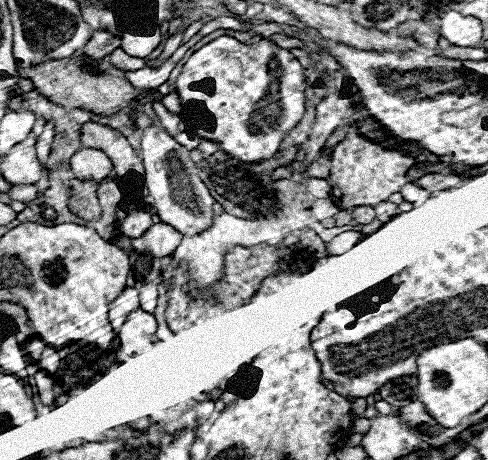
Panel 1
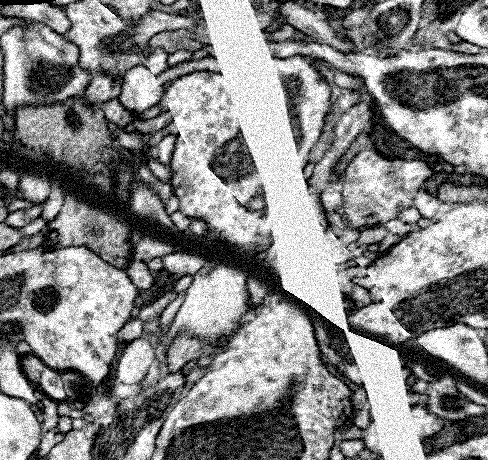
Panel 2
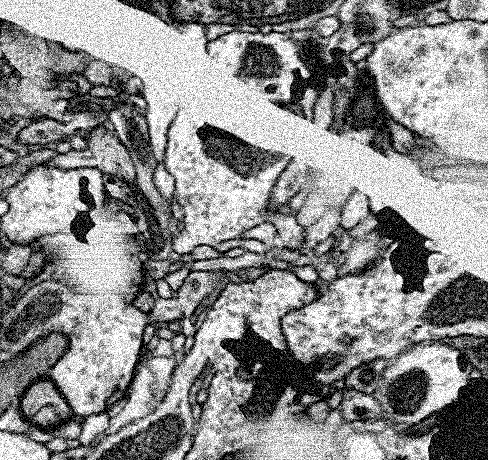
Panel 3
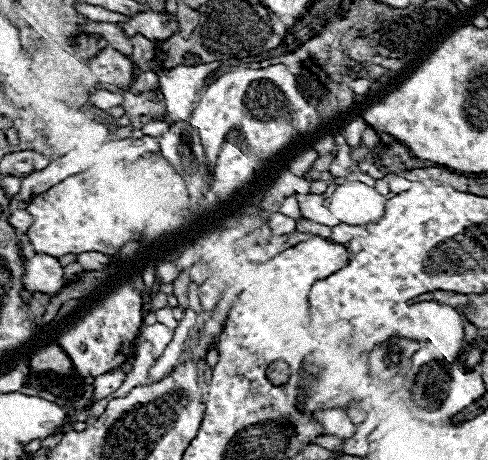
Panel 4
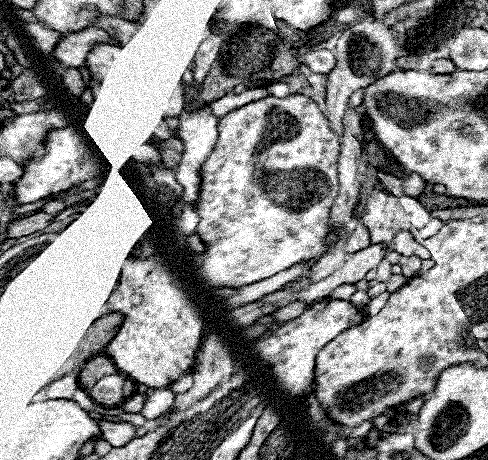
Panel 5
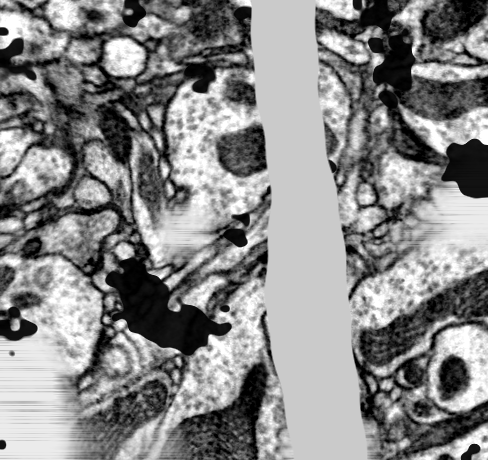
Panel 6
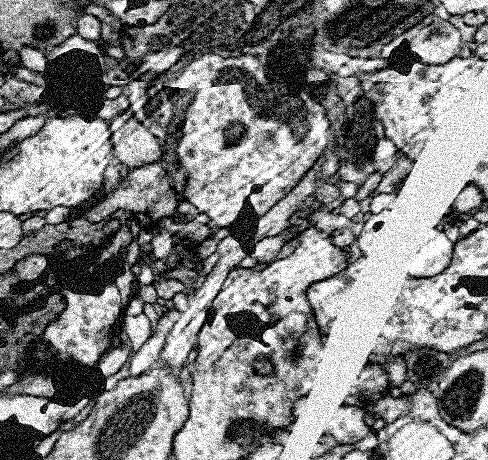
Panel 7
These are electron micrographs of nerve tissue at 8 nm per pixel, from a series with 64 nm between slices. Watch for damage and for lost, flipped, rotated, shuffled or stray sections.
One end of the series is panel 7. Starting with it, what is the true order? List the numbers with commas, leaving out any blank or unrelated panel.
7, 4, 3, 5, 6, 2, 1

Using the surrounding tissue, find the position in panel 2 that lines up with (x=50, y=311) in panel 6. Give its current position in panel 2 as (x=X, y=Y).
(x=76, y=310)

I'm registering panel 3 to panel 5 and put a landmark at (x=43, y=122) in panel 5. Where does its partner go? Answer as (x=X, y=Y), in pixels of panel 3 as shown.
(x=34, y=164)

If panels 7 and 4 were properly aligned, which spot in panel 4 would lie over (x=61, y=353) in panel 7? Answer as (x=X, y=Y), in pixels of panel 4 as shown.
(x=70, y=357)

